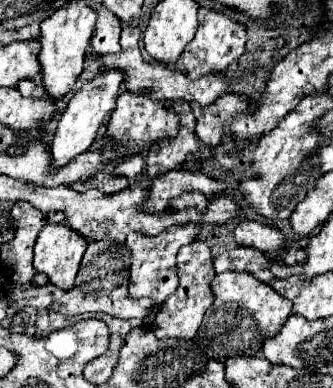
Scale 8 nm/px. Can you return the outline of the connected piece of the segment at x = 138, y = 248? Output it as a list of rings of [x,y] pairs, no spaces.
[[[179,224],[177,228],[169,228],[161,236],[141,236],[139,232],[131,232],[125,240],[127,250],[131,252],[131,266],[129,266],[129,296],[137,298],[151,298],[153,308],[149,316],[143,318],[143,324],[149,326],[163,302],[177,290],[177,270],[175,270],[175,254],[183,244],[189,244],[199,234],[199,224]]]

